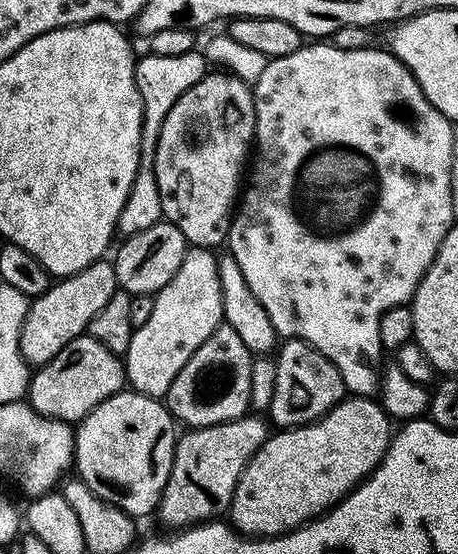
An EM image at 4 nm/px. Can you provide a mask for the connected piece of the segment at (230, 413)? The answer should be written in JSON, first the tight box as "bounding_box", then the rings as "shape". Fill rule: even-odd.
{"bounding_box":[167,324,255,429],"shape":[[[227,324],[218,325],[209,338],[193,352],[191,361],[201,373],[214,373],[217,378],[205,377],[196,385],[189,381],[188,368],[179,371],[171,383],[167,394],[167,408],[182,426],[201,429],[204,425],[218,425],[224,421],[234,421],[250,412],[249,396],[251,395],[251,367],[255,360],[254,354],[235,335],[235,331]],[[195,392],[201,397],[217,397],[217,401],[189,401],[189,393]]]}

